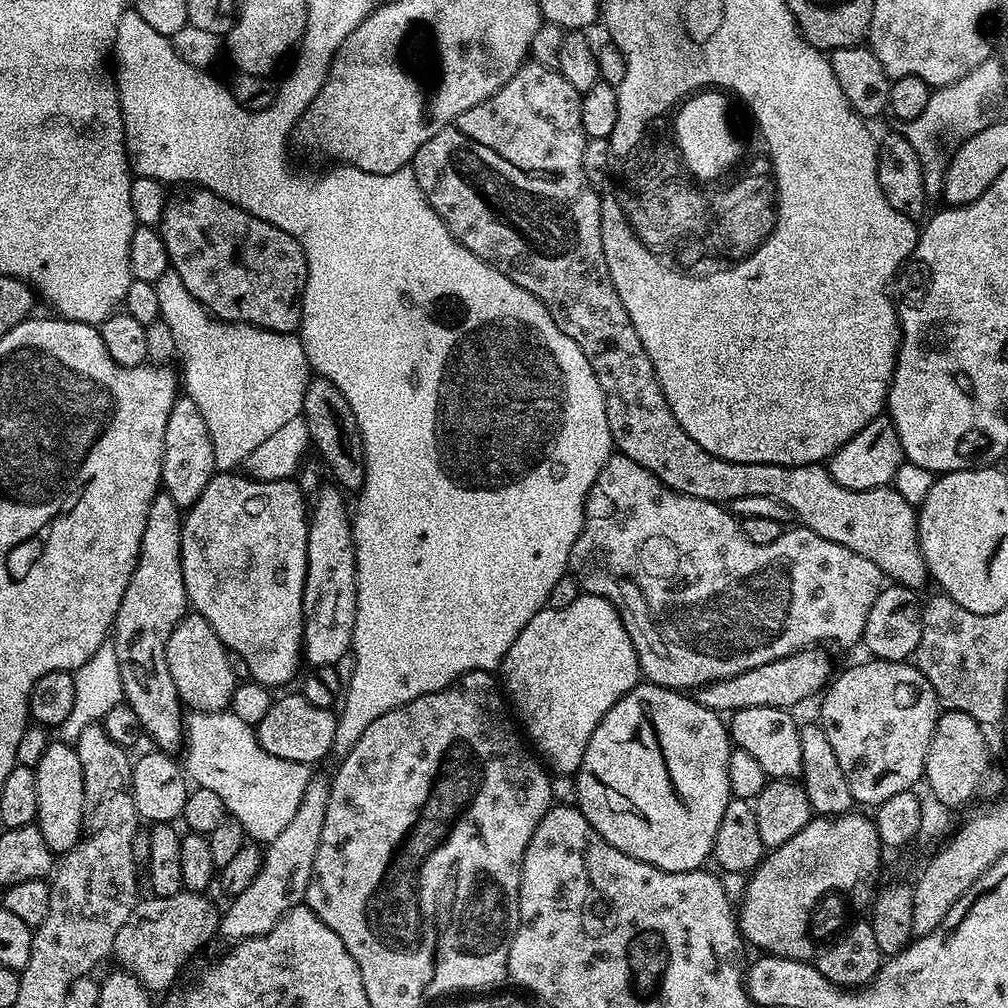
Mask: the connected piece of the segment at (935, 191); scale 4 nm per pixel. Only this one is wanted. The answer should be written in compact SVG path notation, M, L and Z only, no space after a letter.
M989 58L970 74L958 78L958 82L947 84L945 88L933 91L930 102L926 102L926 110L918 114L918 118L907 121L906 132L910 137L914 150L918 154L920 164L924 167L924 195L936 198L944 195L944 169L948 167L949 155L944 147L959 145L961 142L993 123L992 104L996 104L1004 96L1004 68L996 61Z

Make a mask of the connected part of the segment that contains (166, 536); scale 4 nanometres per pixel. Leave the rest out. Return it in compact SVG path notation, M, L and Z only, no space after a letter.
M163 490L156 493L156 497L150 502L150 514L146 514L146 530L142 530L142 542L140 543L140 552L136 555L136 569L130 578L130 582L126 586L126 594L122 594L122 606L118 606L118 614L116 615L116 623L110 633L110 642L116 648L118 654L118 674L122 678L122 690L124 691L124 700L134 710L134 714L138 714L138 722L142 729L143 735L153 740L155 747L159 751L169 754L175 753L175 748L185 743L186 740L186 712L180 702L180 695L174 686L174 678L170 678L170 666L166 666L166 654L164 653L164 644L170 638L170 634L176 629L177 622L189 611L190 605L188 595L186 594L186 582L182 578L182 560L180 558L180 543L182 542L182 509L174 502L174 498L170 498L170 494L166 494Z

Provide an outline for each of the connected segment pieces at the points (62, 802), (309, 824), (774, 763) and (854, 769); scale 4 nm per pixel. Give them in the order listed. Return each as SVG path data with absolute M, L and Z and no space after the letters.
M49 742L34 771L38 786L38 810L34 823L42 830L42 838L46 838L46 846L50 846L52 853L66 853L82 839L85 831L84 807L90 800L90 793L82 778L82 762L78 762L73 745Z
M320 778L310 781L290 826L286 826L286 830L282 830L282 834L278 834L278 838L271 840L263 849L264 861L258 874L254 874L254 882L250 882L250 886L246 886L242 894L227 901L228 909L223 909L218 929L221 937L229 936L229 941L239 942L250 936L266 934L283 918L284 913L304 900L310 886L310 874L314 870L314 858L318 854L322 822L326 818L326 806L329 802L329 781Z
M750 706L740 708L730 716L730 740L735 747L748 751L773 780L791 780L802 770L800 724L787 708Z
M868 658L865 664L856 664L838 676L823 689L819 697L818 723L830 746L834 746L834 755L842 766L842 774L846 774L846 782L850 782L853 801L857 805L875 806L886 802L886 798L894 798L894 794L913 791L917 787L915 784L921 783L930 738L934 738L942 711L934 686L930 686L915 663L902 660Z

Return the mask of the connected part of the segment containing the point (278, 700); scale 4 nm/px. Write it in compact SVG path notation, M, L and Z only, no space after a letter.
M279 696L273 699L270 710L266 710L266 718L255 725L254 731L262 750L274 754L276 758L286 758L290 762L302 762L316 766L323 756L334 750L334 734L337 732L337 715L333 709L314 706L304 696Z

